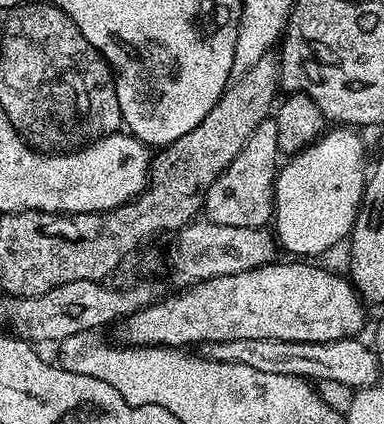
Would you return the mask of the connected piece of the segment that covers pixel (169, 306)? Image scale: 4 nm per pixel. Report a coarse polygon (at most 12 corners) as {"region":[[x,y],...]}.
{"region":[[306,260],[194,282],[117,323],[128,346],[361,335],[349,277]]}

